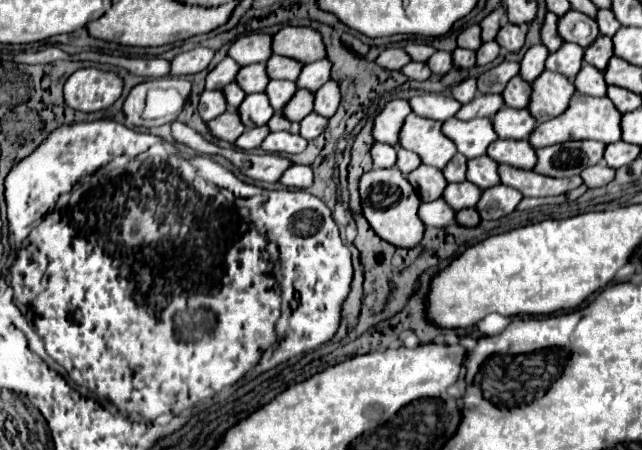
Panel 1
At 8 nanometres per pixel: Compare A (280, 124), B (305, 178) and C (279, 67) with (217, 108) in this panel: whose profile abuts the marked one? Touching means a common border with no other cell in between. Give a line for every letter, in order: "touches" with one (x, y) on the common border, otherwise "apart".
A: apart
B: apart
C: apart

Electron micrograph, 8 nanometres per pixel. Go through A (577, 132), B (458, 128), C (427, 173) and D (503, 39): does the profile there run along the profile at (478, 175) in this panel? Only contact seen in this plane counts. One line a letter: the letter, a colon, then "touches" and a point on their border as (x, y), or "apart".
A: apart
B: touches (476, 157)
C: apart
D: apart

